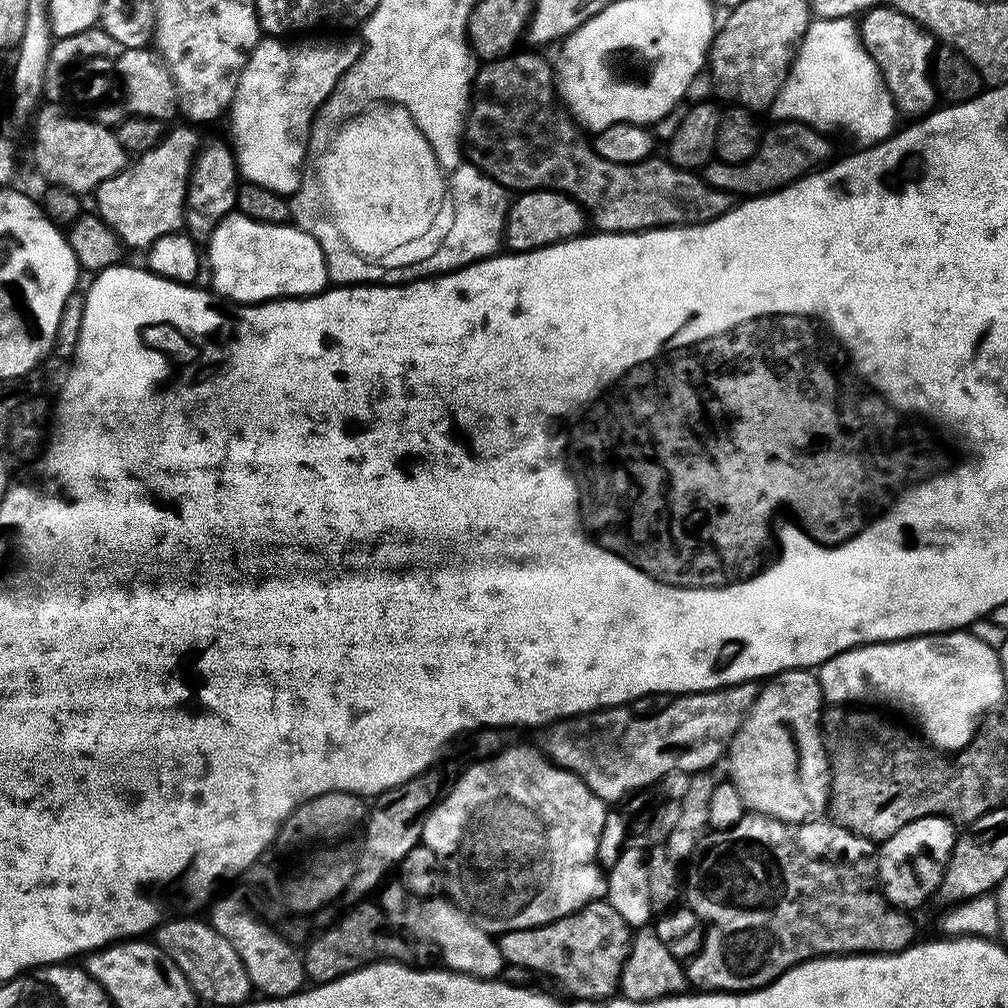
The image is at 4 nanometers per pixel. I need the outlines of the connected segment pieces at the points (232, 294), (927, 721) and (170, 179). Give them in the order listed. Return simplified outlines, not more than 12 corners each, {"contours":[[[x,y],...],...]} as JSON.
{"contours":[[[236,210],[206,241],[236,306],[317,296],[318,242]],[[968,630],[862,644],[819,665],[829,705],[889,704],[940,750],[1005,703]],[[197,129],[94,190],[125,249],[181,231]]]}

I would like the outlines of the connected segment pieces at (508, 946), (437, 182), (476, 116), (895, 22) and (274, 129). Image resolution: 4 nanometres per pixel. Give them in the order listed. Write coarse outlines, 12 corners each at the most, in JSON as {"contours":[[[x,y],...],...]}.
{"contours":[[[601,898],[503,933],[505,965],[570,995],[617,991],[633,933]],[[404,108],[321,153],[329,219],[382,260],[422,239],[447,175]],[[539,51],[481,63],[466,140],[509,190],[571,196],[600,232],[717,220],[729,193],[612,162]],[[891,6],[858,20],[897,109],[937,107],[934,37]],[[359,39],[256,45],[230,117],[247,183],[300,188]]]}

